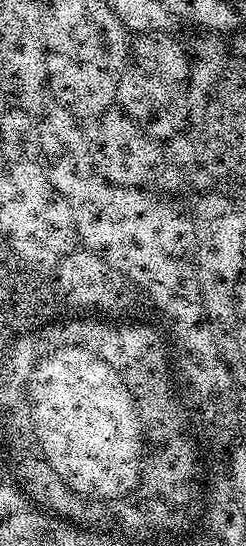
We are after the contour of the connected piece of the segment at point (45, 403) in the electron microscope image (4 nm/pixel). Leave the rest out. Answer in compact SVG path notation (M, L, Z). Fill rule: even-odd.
M60 347L42 354L35 361L34 370L30 376L28 408L32 415L34 434L48 459L48 463L52 463L53 469L56 470L56 475L60 475L60 479L64 479L64 483L68 483L68 487L72 487L72 491L76 491L82 497L97 499L103 503L113 503L119 499L129 498L131 496L130 492L135 492L139 488L144 452L142 420L138 418L136 403L132 399L132 391L128 391L124 379L120 379L120 375L116 375L116 371L112 371L112 367L108 367L108 363L104 363L104 359L100 359L100 355L92 355L92 351L84 351L84 347Z

